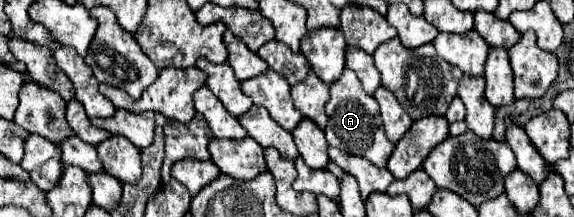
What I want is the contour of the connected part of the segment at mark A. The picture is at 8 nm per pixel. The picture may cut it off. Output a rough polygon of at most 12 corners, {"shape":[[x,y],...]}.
{"shape":[[344,69],[326,103],[328,145],[384,167],[394,145],[376,99]]}

